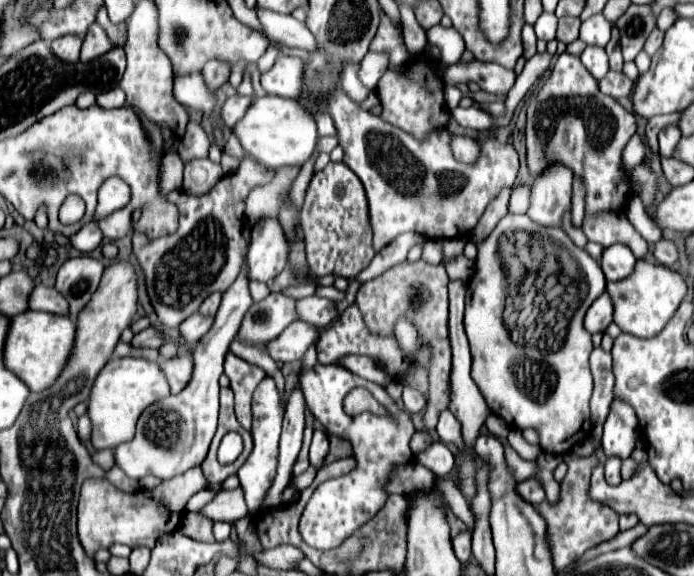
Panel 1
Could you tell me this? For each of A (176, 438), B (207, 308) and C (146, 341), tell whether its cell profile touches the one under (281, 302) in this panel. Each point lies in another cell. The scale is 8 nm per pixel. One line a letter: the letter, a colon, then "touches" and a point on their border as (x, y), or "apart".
A: touches (242, 319)
B: apart
C: apart

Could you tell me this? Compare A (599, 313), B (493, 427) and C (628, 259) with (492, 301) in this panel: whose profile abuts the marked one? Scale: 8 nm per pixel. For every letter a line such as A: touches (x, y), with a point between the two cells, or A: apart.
A: touches (586, 312)
B: touches (502, 418)
C: touches (602, 270)

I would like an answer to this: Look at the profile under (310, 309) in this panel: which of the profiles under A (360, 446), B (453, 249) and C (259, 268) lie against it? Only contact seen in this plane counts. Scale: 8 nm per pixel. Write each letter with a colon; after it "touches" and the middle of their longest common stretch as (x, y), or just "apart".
A: apart
B: apart
C: apart

